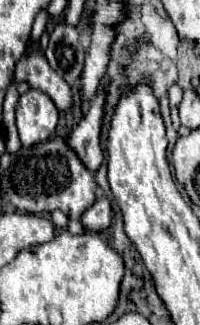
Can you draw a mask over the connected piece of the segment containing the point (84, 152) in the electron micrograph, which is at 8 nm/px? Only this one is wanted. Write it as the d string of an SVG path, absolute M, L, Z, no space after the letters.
M102 86L96 98L90 102L88 114L76 124L72 130L68 144L80 156L90 172L96 172L104 162L104 154L100 148L100 130L104 118L104 102L106 102L106 88Z

